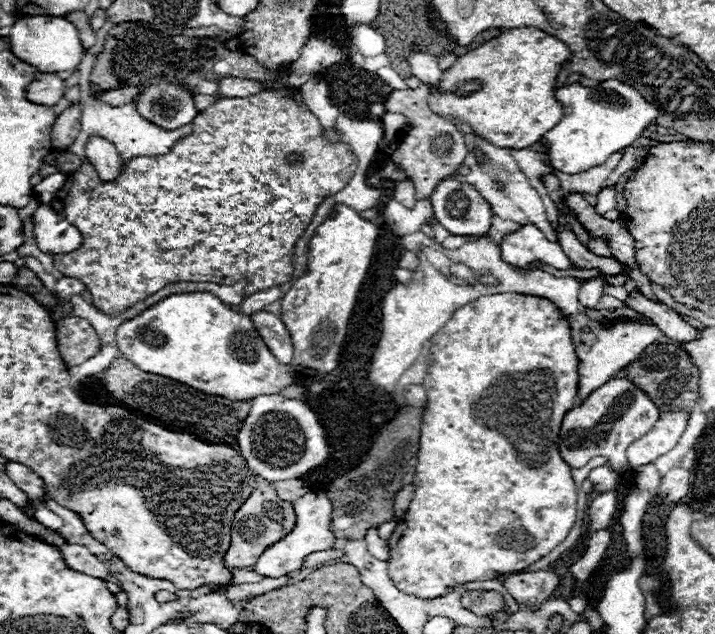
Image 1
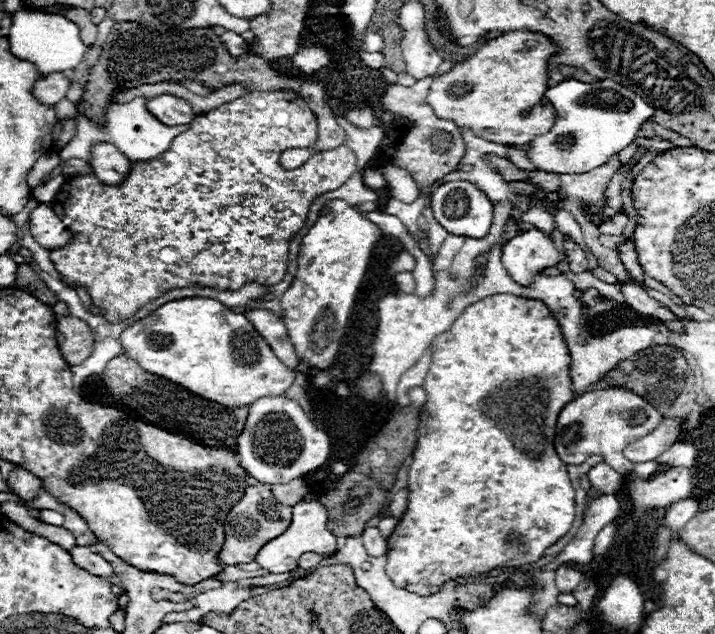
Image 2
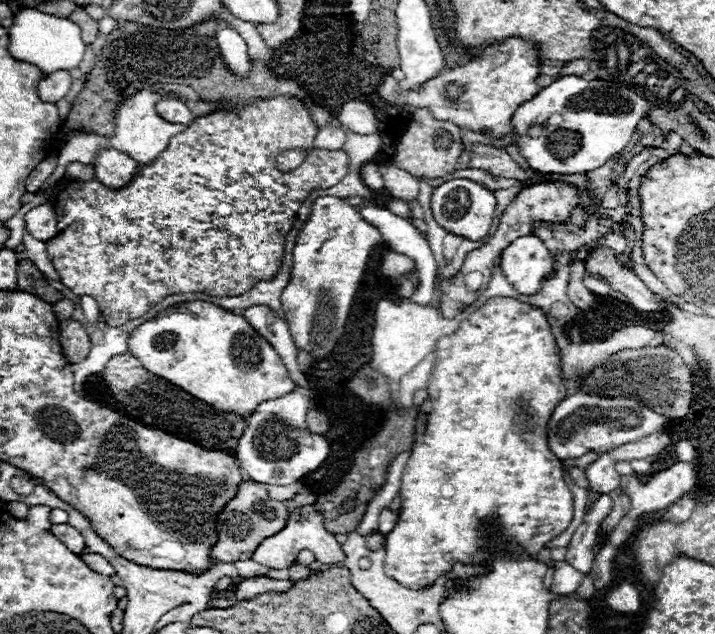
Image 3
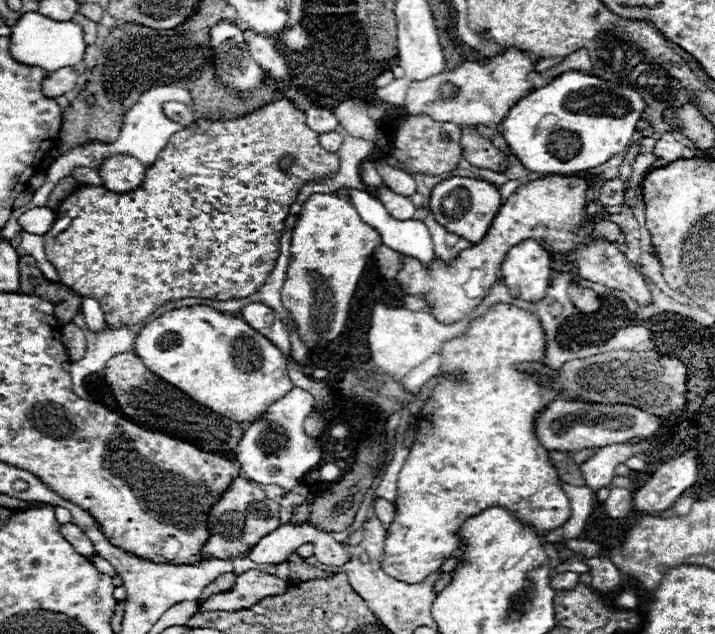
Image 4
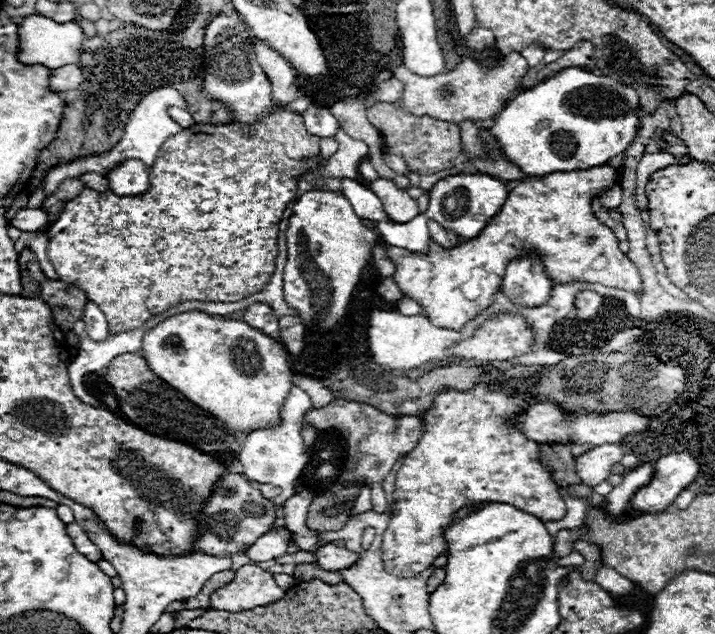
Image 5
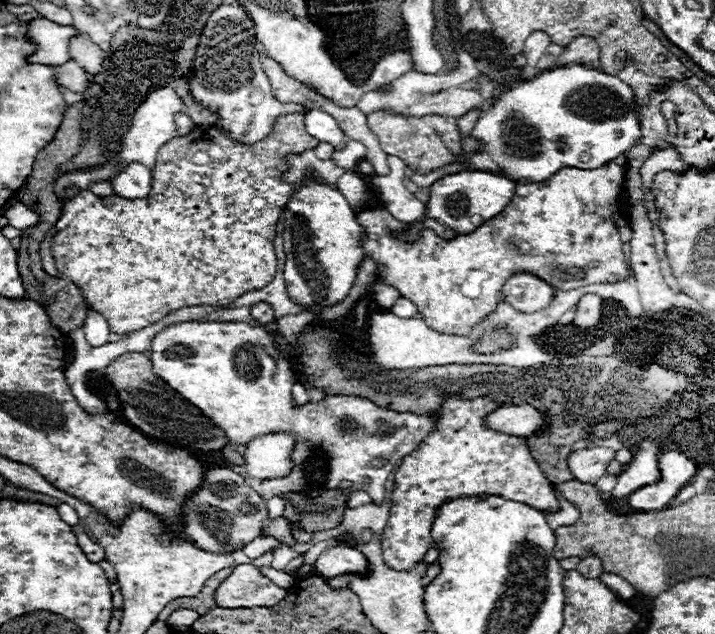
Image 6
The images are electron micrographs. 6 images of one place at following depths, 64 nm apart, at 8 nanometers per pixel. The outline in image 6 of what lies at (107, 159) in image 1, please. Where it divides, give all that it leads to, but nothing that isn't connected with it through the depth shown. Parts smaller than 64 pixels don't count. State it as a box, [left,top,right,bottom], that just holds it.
[110,162,152,200]

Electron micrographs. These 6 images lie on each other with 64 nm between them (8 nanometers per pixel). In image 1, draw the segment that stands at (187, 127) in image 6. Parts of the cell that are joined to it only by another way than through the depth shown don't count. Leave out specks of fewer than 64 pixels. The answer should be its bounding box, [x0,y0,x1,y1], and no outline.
[134,78,198,130]

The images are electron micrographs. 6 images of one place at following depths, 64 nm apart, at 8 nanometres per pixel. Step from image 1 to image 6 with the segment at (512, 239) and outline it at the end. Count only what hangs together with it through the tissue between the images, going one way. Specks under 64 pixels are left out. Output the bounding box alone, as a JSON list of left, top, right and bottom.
[502,272,554,312]

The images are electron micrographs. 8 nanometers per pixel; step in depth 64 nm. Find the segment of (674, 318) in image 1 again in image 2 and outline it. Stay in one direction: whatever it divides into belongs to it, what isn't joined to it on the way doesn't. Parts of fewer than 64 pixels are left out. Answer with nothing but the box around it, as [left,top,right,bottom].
[618,280,682,330]

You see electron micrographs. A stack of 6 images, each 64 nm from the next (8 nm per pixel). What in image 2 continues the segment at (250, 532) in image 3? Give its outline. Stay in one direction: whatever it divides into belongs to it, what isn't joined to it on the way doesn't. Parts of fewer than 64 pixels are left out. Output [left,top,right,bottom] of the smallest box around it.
[220,484,292,564]

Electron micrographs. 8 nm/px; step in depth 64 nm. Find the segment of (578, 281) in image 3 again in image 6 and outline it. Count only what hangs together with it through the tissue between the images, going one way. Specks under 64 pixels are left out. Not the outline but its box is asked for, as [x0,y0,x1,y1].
[572,294,603,328]

